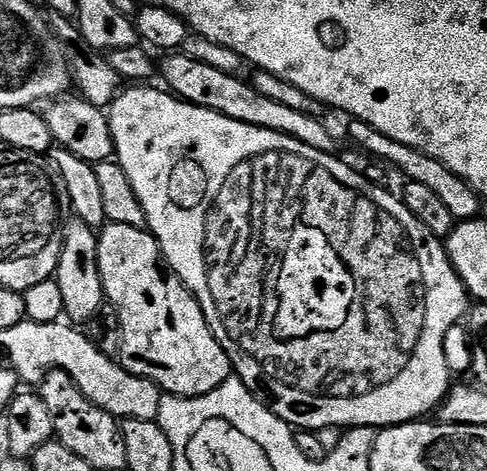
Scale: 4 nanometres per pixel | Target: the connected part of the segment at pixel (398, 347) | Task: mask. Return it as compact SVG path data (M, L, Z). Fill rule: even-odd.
M150 87L123 88L109 107L108 116L110 118L112 139L114 140L116 160L120 167L124 167L124 171L128 175L128 183L132 183L132 191L136 191L136 199L140 199L140 207L144 207L146 229L153 233L154 238L158 241L158 245L162 248L162 256L166 258L166 263L171 271L185 283L188 291L200 303L200 307L204 311L204 319L208 323L212 335L216 335L220 347L224 347L224 351L228 355L233 376L237 377L240 383L244 383L244 387L248 387L250 394L260 403L264 403L264 407L268 407L272 411L272 415L276 415L285 425L290 426L295 431L317 431L322 428L336 428L345 431L347 429L359 429L360 427L381 431L389 429L392 425L406 425L409 421L416 421L433 414L452 388L450 365L446 362L446 336L449 335L450 328L461 317L463 320L468 313L466 285L460 279L460 275L454 269L454 265L450 262L449 255L446 254L443 238L432 235L432 231L428 231L428 227L424 227L424 223L420 223L420 219L416 219L416 215L412 215L412 211L408 211L408 207L397 192L389 193L384 186L373 185L364 174L357 173L348 162L334 157L336 155L333 152L325 153L308 146L307 143L302 143L300 139L290 137L288 134L278 133L275 130L261 129L258 126L250 126L248 123L234 121L225 117L222 113L217 113L216 110L202 109L200 106L191 105L189 102L179 99L170 91L161 93L158 89L146 88Z

